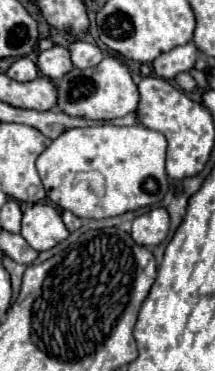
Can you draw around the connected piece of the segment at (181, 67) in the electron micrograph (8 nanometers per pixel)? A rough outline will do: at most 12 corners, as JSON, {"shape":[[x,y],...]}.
{"shape":[[194,43],[174,47],[152,61],[154,73],[174,79],[190,71],[198,49]]}

